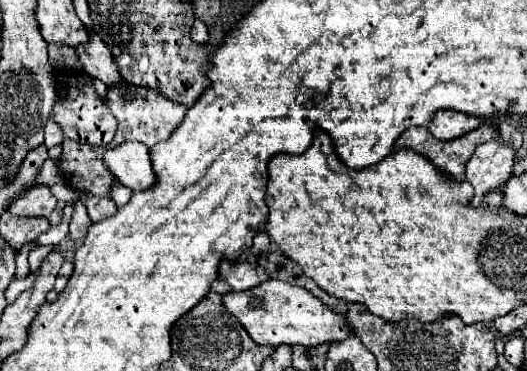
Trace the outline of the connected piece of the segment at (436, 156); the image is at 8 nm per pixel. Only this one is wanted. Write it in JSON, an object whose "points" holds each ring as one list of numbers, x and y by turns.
{"points":[[490,123,480,125,478,129,474,129,474,133,468,133,466,137,458,137,454,141,438,141,426,127,410,127,406,129,408,133,404,133,396,145,394,151,402,151,402,149,412,149,418,155,426,157,428,161,432,161,438,171,446,173,448,177,452,177,454,181,464,181,464,171,466,171,466,163,472,157,474,149,486,141,490,141,490,137,494,137,496,127]]}

